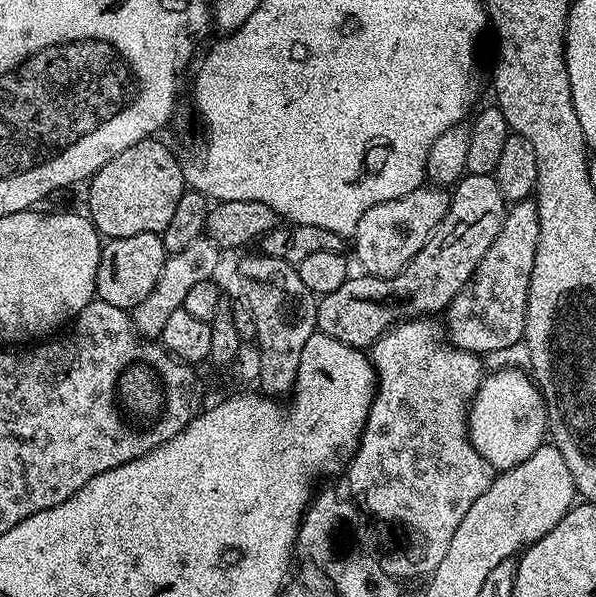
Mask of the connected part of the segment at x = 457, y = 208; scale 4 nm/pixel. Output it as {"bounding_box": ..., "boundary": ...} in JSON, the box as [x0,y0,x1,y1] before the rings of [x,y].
{"bounding_box":[317,175,507,349],"boundary":[[[462,175],[452,188],[449,208],[443,221],[433,230],[433,235],[425,242],[423,249],[419,249],[419,253],[415,253],[415,257],[411,257],[409,264],[395,277],[384,279],[357,273],[343,285],[339,285],[335,293],[320,296],[317,299],[317,331],[327,337],[335,337],[335,341],[345,343],[349,347],[369,349],[380,335],[384,335],[390,326],[398,321],[429,317],[437,313],[433,311],[444,312],[450,301],[469,284],[479,261],[483,261],[487,249],[491,249],[491,241],[499,237],[506,210],[507,200],[493,175]]]}

